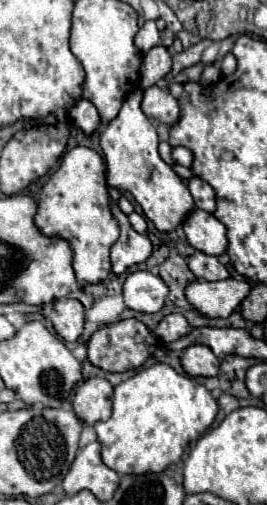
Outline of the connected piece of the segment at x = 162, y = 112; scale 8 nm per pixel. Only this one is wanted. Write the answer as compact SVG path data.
M152 86L152 88L144 90L142 110L144 110L146 116L158 120L164 126L174 126L180 120L178 100L170 92L160 90L158 86Z

